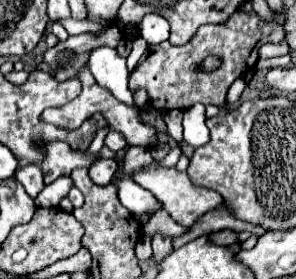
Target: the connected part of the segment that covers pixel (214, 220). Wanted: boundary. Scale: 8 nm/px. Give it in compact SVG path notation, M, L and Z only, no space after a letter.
M222 205L220 211L210 211L210 213L204 215L204 219L200 219L200 223L196 223L196 227L192 227L186 235L174 239L174 249L182 247L182 245L188 243L188 241L194 241L194 239L200 237L200 235L208 235L208 233L214 233L214 231L220 231L220 229L229 229L235 232L249 231L258 237L267 232L259 225L255 226L251 223L234 219L234 215L230 215L228 209L224 209L224 205Z

